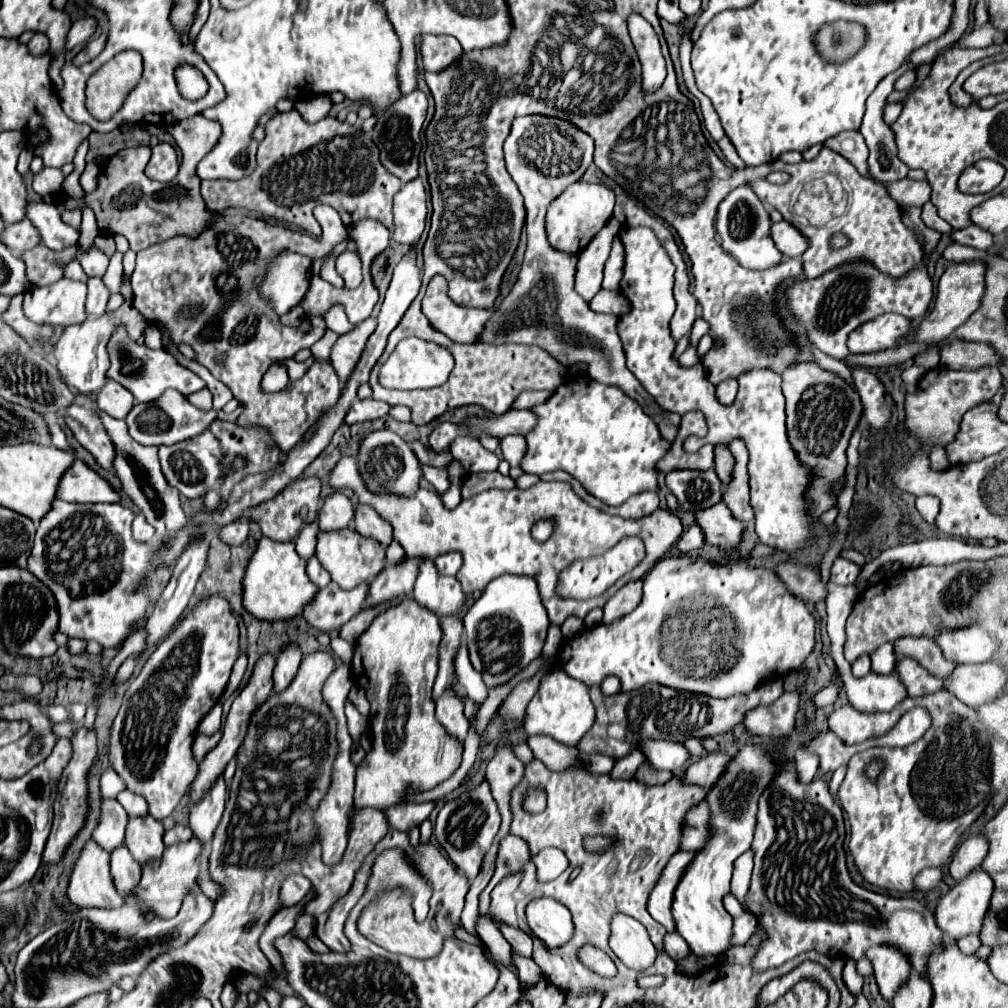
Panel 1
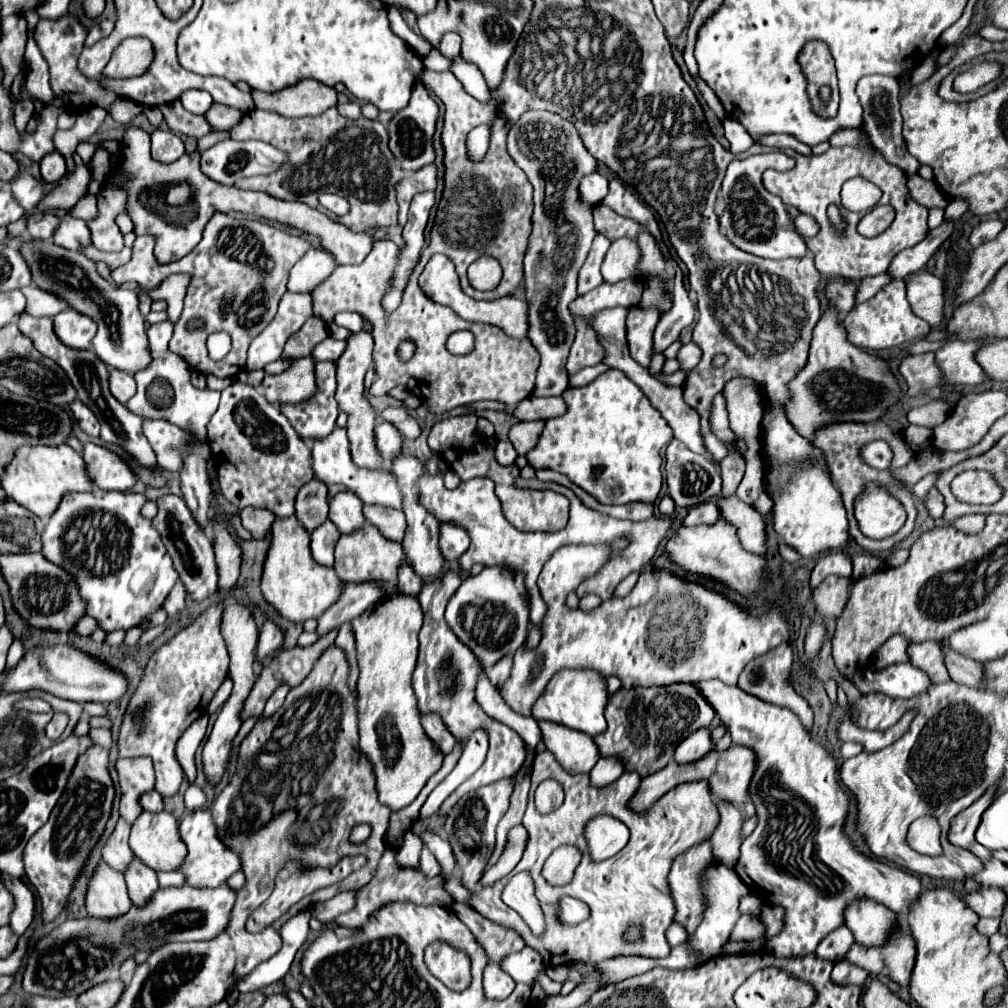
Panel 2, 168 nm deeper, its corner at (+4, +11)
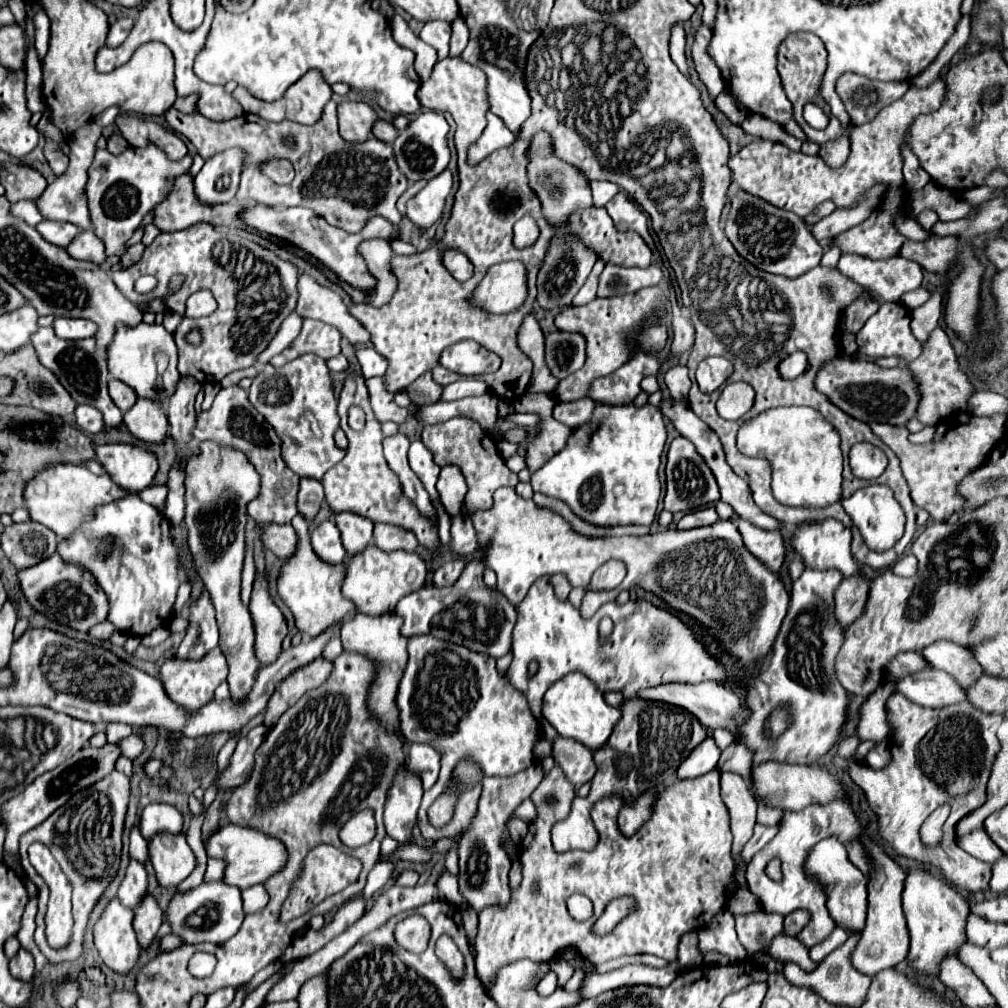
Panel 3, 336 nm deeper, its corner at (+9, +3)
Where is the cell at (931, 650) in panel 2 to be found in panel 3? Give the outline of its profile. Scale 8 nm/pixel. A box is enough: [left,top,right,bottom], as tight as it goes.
[922,640,984,684]

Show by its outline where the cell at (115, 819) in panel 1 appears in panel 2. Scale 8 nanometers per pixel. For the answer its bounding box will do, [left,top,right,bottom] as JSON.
[103,816,135,872]

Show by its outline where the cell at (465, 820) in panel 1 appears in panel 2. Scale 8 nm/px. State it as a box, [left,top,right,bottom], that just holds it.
[443,778,513,892]

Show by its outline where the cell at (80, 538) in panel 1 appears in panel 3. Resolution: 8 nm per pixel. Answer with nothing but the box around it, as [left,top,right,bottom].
[58,494,178,636]

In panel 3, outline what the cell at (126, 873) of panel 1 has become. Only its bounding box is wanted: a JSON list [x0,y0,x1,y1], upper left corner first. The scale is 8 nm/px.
[134,896,162,950]

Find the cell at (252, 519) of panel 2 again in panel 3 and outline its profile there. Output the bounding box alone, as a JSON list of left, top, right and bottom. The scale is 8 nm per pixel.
[260,524,298,560]

